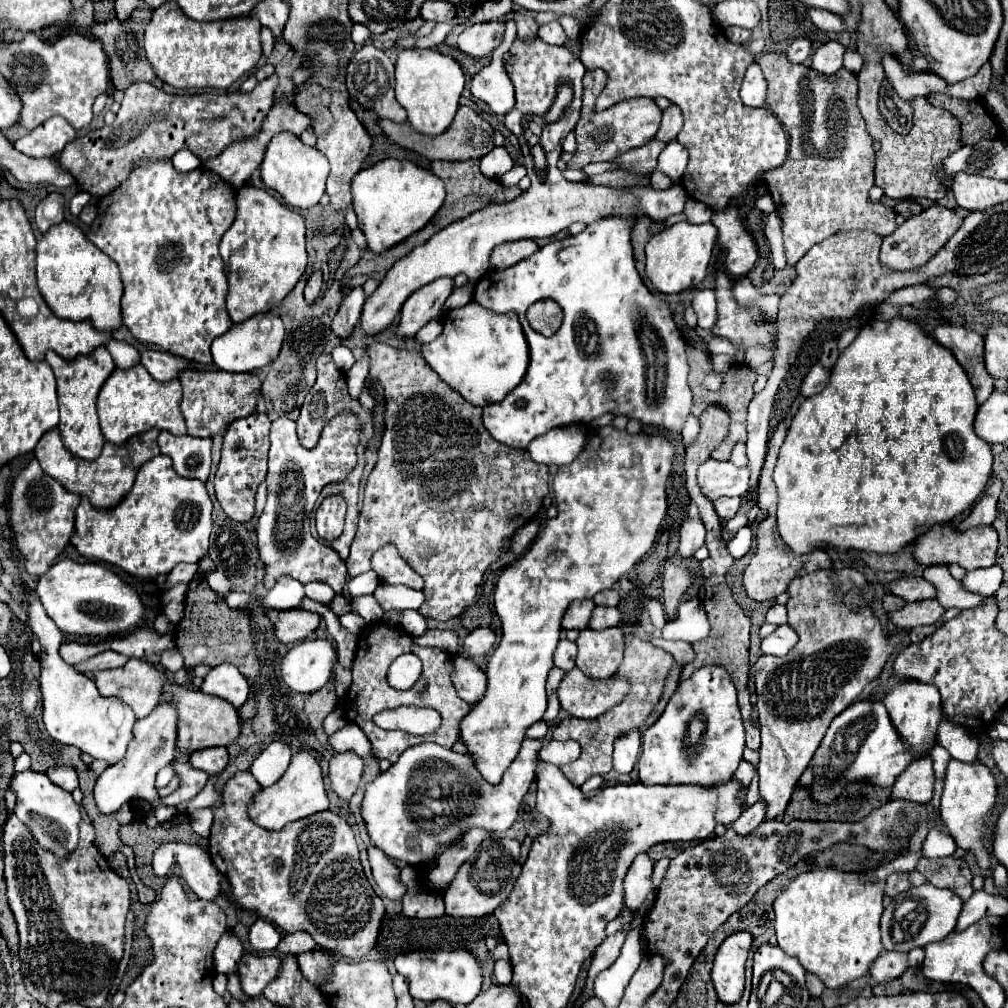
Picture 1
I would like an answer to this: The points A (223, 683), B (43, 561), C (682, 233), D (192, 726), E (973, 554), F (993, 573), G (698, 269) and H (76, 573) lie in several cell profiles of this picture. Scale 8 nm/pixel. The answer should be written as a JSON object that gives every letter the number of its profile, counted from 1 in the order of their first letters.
{"A":1,"B":2,"C":3,"D":4,"E":5,"F":6,"G":3,"H":7}

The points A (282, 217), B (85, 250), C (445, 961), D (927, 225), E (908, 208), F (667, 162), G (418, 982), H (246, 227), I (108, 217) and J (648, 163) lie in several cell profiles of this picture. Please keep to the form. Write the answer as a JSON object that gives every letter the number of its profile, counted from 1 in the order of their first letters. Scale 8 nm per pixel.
{"A":1,"B":2,"C":3,"D":4,"E":5,"F":6,"G":3,"H":1,"I":7,"J":8}

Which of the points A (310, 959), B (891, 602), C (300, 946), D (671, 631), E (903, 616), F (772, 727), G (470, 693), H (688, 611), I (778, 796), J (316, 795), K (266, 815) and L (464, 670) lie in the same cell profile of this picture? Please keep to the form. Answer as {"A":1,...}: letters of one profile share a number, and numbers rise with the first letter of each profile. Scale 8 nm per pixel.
{"A":1,"B":2,"C":3,"D":4,"E":5,"F":6,"G":7,"H":4,"I":6,"J":8,"K":8,"L":7}

